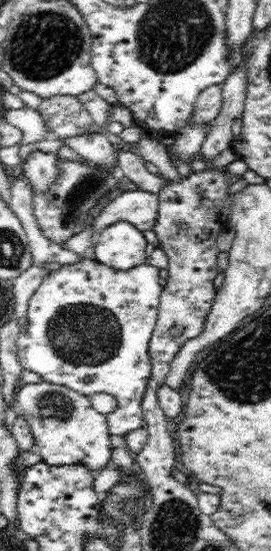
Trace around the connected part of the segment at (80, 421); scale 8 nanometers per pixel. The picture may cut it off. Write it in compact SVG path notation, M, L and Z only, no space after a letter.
M45 381L29 383L18 390L16 398L18 412L25 417L31 433L34 435L34 444L37 446L42 461L51 466L68 466L83 464L91 471L102 470L111 460L111 434L108 429L106 414L101 414L91 405L90 397L72 391L70 388L61 387Z

